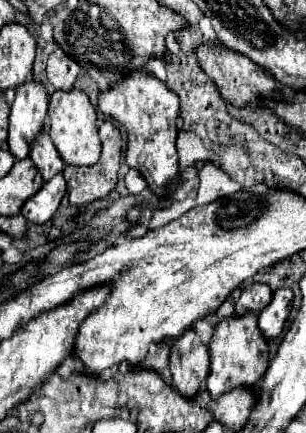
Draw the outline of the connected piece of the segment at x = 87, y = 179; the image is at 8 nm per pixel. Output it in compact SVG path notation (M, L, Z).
M105 120L99 126L99 138L103 142L103 152L97 164L89 168L65 166L63 170L71 204L87 204L105 198L117 186L121 162L121 132L113 126L111 120Z

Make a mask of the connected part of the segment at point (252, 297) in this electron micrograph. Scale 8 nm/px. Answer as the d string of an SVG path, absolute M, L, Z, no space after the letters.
M253 282L247 288L243 288L237 304L235 304L235 314L243 316L245 312L261 312L273 298L273 292L267 284Z

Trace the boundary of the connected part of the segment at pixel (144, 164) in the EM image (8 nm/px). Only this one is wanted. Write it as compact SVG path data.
M135 70L123 80L111 84L109 90L99 92L99 110L115 118L125 128L127 132L125 162L145 176L153 192L163 192L169 180L173 180L177 174L177 150L175 150L177 118L179 118L177 94L173 94L153 74Z

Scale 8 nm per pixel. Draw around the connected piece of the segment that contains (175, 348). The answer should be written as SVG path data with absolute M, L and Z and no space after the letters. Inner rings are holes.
M185 332L175 338L169 354L169 366L173 374L173 388L191 398L199 392L201 382L209 374L209 350L205 344L195 344L193 332Z

